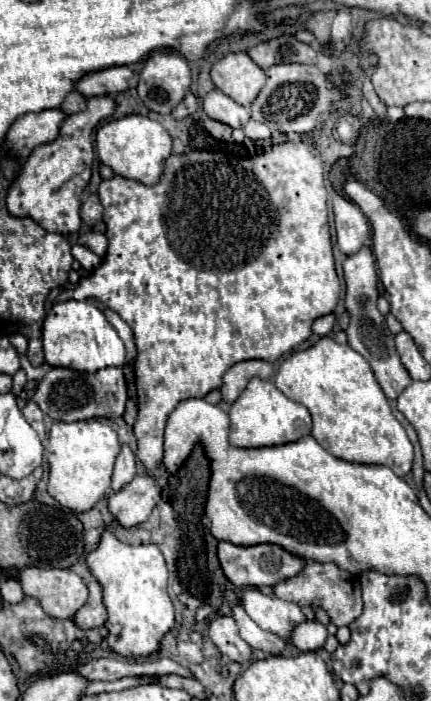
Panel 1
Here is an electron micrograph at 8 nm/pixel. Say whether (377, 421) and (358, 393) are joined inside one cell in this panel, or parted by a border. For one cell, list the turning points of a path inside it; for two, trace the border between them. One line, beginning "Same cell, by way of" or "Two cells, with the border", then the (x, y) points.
Same cell, by way of (361, 414)

